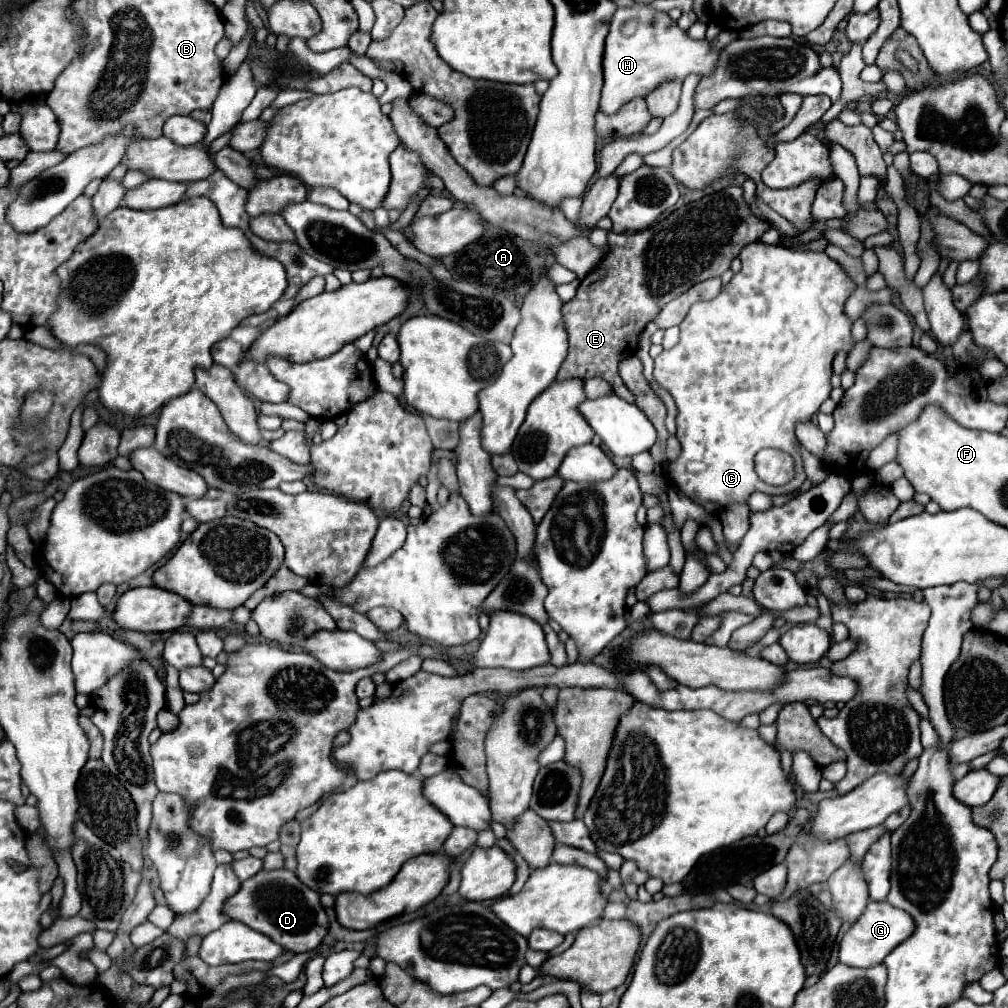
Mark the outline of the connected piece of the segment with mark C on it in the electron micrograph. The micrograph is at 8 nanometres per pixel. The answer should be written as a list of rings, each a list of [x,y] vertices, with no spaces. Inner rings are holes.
[[[753,242],[749,246],[745,246],[739,254],[741,260],[741,270],[733,276],[733,280],[729,282],[729,286],[713,300],[709,302],[697,302],[689,314],[685,316],[685,320],[679,324],[681,330],[681,340],[677,346],[673,346],[671,350],[663,350],[657,358],[655,358],[655,370],[653,376],[655,380],[669,390],[669,394],[673,396],[675,404],[677,404],[677,440],[681,442],[681,458],[677,458],[677,462],[669,462],[667,468],[667,478],[671,482],[675,482],[677,488],[681,488],[693,502],[703,504],[703,502],[715,502],[719,506],[727,506],[731,502],[747,502],[749,494],[753,490],[761,490],[767,494],[791,494],[793,490],[797,490],[803,482],[805,482],[805,472],[803,472],[803,462],[801,456],[797,452],[797,438],[793,434],[793,426],[801,420],[811,420],[811,416],[819,410],[819,406],[829,398],[831,392],[831,360],[835,356],[837,350],[849,350],[855,340],[851,338],[851,322],[847,320],[847,316],[843,314],[843,304],[849,298],[849,294],[855,290],[855,282],[845,274],[845,270],[831,260],[825,252],[813,252],[813,250],[797,250],[797,248],[785,248],[785,246],[769,246],[763,242]],[[763,448],[777,448],[783,450],[787,454],[791,454],[793,462],[795,462],[795,478],[783,486],[771,486],[765,484],[763,480],[759,480],[759,476],[753,470],[753,458],[759,450]]]

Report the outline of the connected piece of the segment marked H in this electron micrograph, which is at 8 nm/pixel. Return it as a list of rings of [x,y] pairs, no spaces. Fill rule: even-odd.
[[[635,4],[631,8],[617,8],[611,30],[605,40],[603,52],[603,92],[599,110],[603,114],[615,114],[623,104],[633,98],[645,98],[651,88],[665,80],[679,78],[687,74],[711,74],[717,64],[717,52],[709,48],[707,40],[691,40],[667,14],[657,12],[645,4]]]

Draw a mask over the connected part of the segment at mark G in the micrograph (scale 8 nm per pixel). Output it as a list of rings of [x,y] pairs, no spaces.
[[[869,902],[859,920],[845,932],[839,944],[839,962],[853,968],[877,966],[911,932],[913,932],[913,920],[909,918],[909,914],[889,906],[887,902]]]

